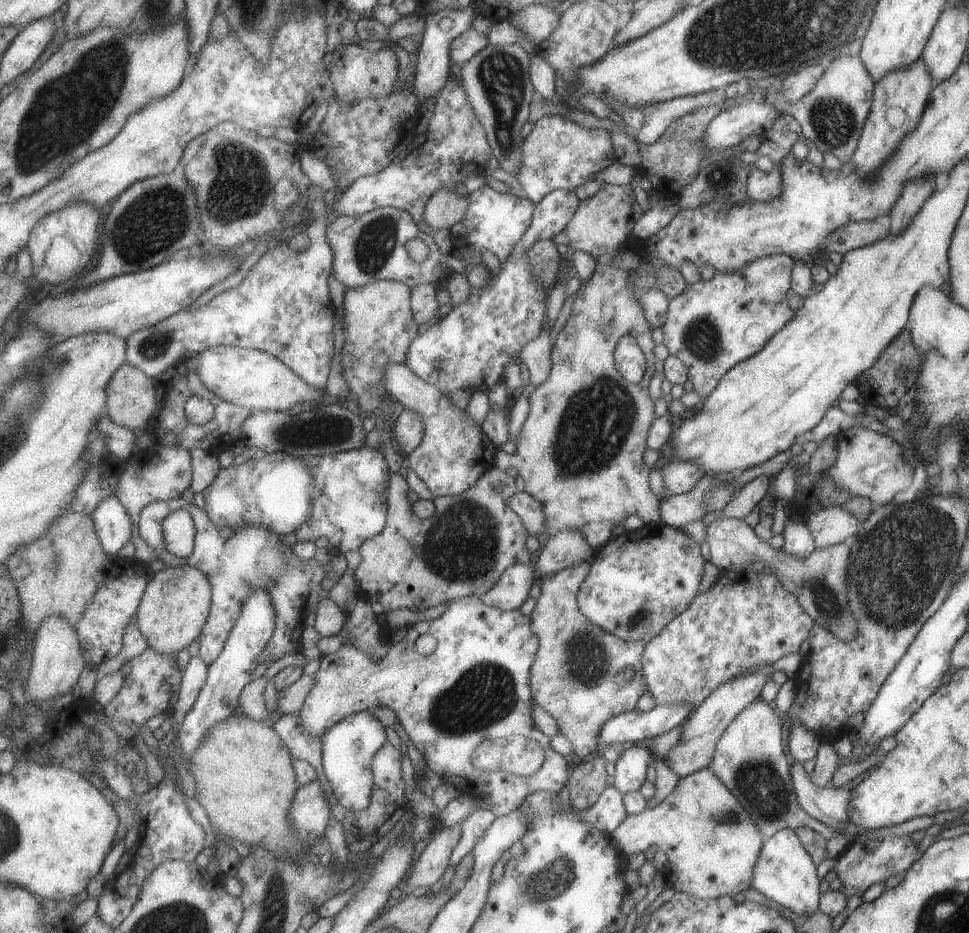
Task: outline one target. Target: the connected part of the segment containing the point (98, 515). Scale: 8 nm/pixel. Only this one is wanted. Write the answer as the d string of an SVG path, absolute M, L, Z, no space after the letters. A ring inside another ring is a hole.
M113 494L97 506L93 517L106 554L109 557L116 556L117 552L132 540L134 522L130 511L123 506L117 495Z

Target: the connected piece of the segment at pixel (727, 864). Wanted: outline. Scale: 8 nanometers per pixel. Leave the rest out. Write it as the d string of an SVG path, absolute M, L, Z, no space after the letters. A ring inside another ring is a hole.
M705 767L678 778L675 788L654 808L627 815L606 836L621 854L643 853L652 844L667 857L665 882L699 899L732 895L739 898L749 888L753 866L765 838L746 810Z

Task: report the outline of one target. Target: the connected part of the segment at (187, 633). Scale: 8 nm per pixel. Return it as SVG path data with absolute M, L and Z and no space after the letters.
M179 562L175 568L166 567L153 575L143 595L136 625L146 640L148 647L157 650L159 654L177 654L183 649L187 650L191 644L199 640L210 617L211 608L212 584L210 578L202 570L184 562Z

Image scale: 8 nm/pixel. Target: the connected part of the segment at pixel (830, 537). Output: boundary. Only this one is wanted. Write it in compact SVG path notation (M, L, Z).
M831 505L806 515L804 523L818 549L843 543L859 529L860 520L849 514L844 505Z

